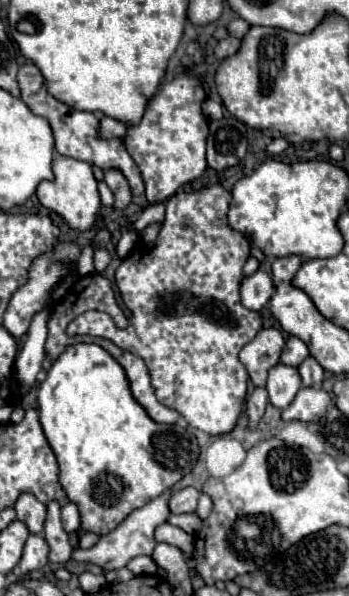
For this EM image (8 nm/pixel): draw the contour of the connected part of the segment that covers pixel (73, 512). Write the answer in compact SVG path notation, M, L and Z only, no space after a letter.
M70 502L66 506L62 506L62 524L66 532L76 532L80 528L80 516L78 516L78 508Z

